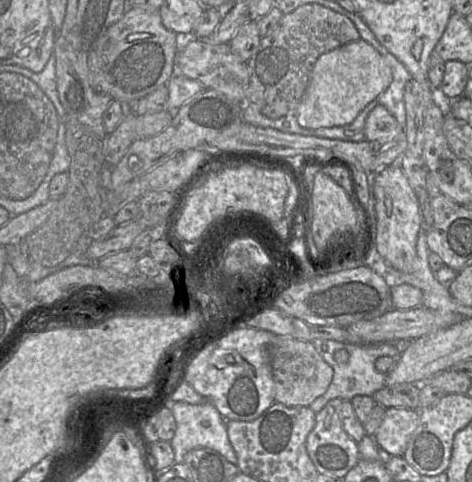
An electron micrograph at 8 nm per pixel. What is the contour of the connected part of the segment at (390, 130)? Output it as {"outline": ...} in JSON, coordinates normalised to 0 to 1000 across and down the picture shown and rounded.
{"outline":[[[799,218],[773,255],[773,288],[790,299],[820,299],[850,276],[850,261],[811,218]]]}

